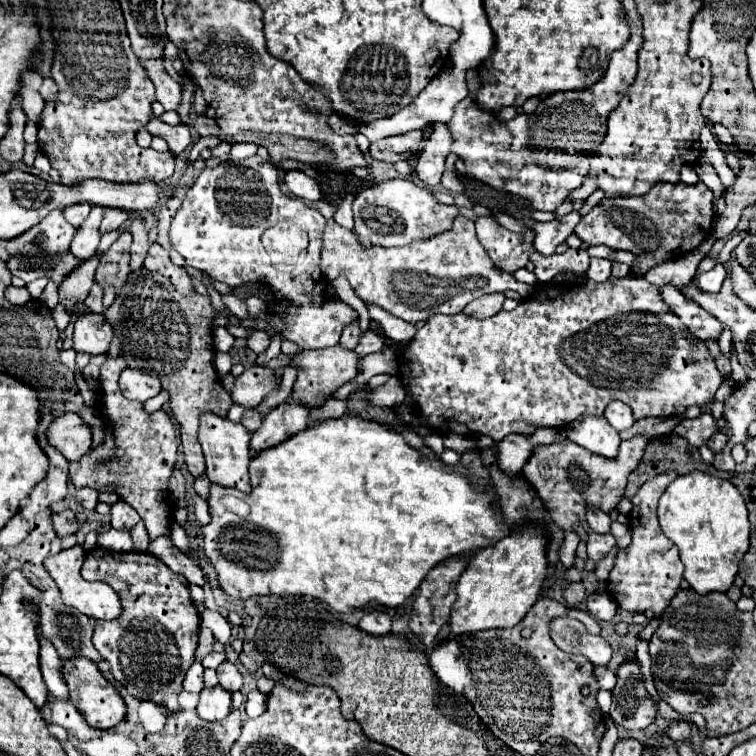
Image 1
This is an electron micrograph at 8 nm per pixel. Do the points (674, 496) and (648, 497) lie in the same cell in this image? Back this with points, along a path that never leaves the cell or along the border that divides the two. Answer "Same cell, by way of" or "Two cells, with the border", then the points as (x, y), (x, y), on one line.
Two cells, with the border (680, 475), (667, 486), (665, 493), (661, 496), (658, 503), (659, 524), (666, 536)

